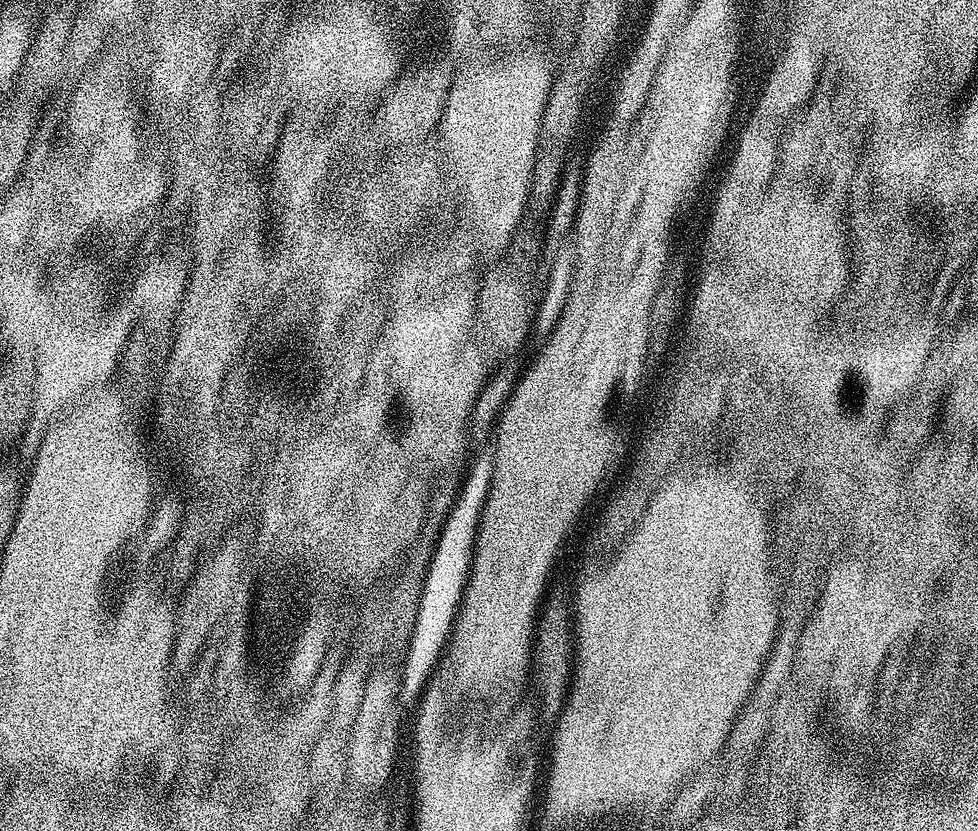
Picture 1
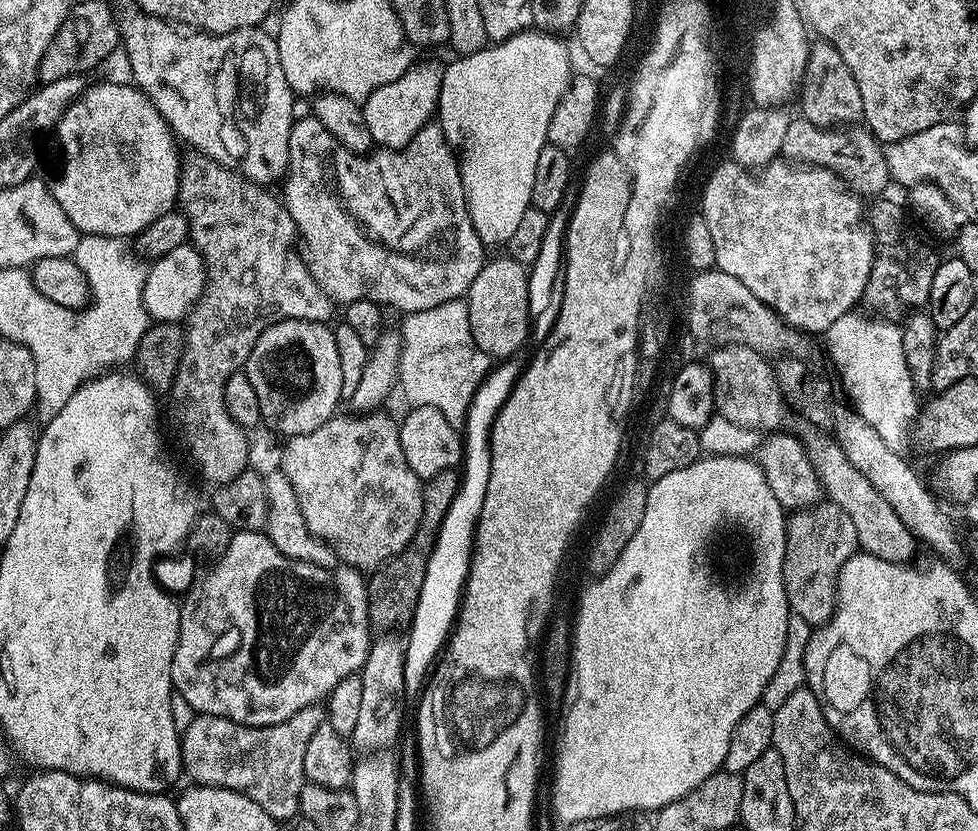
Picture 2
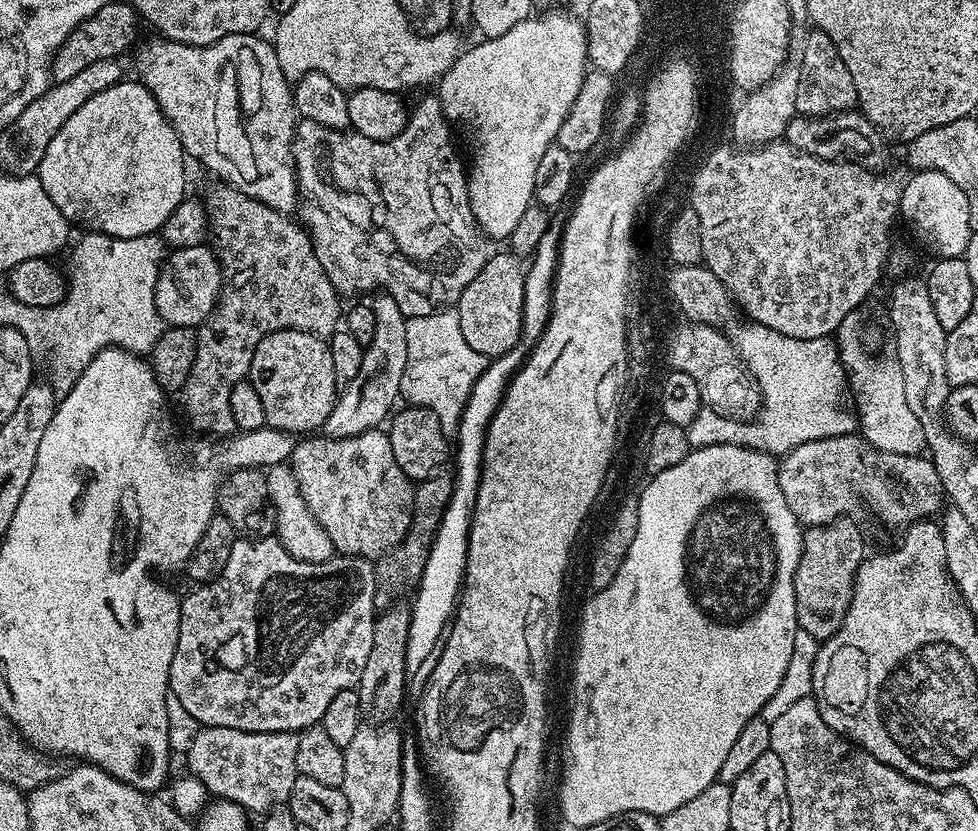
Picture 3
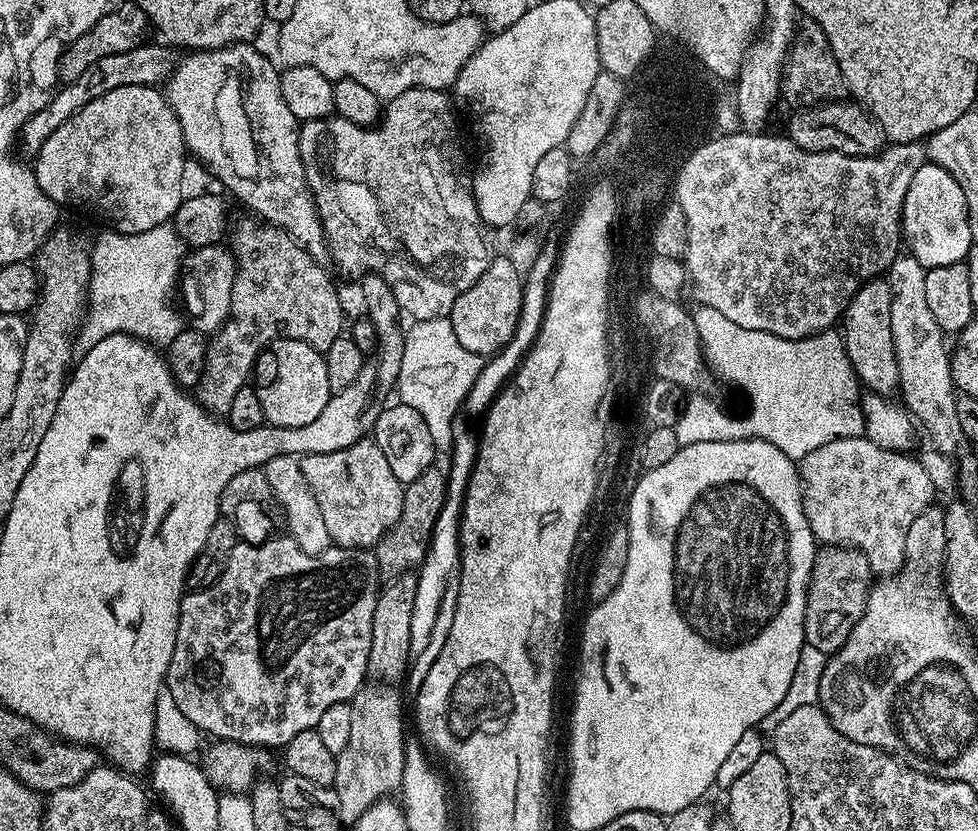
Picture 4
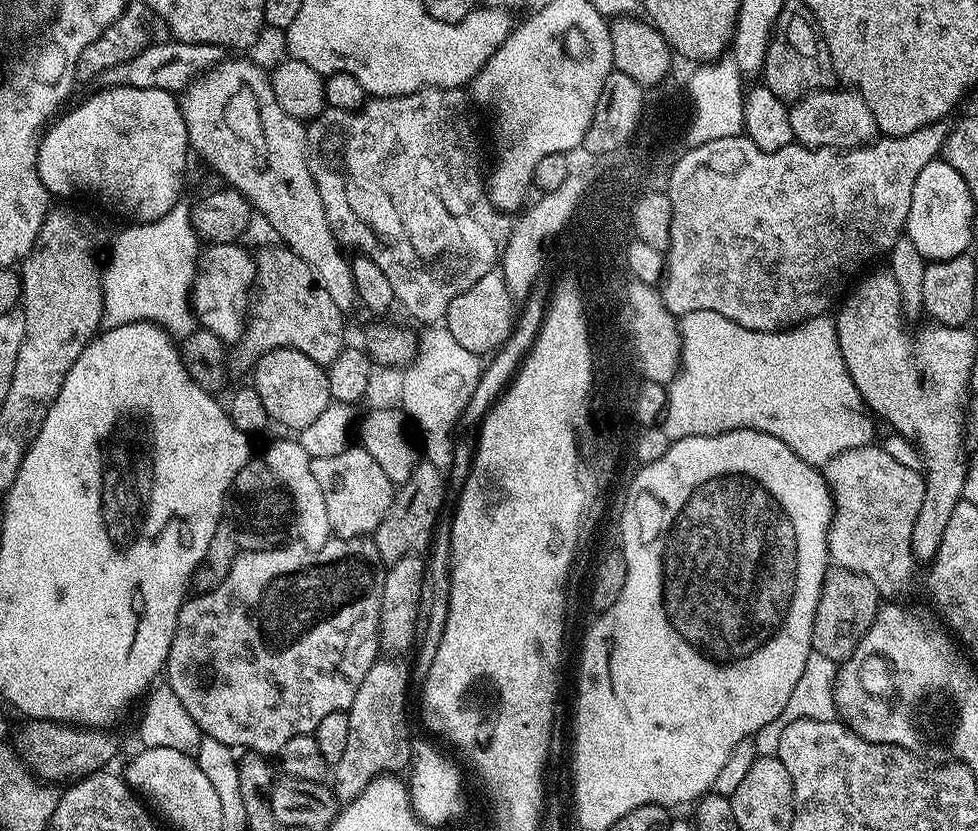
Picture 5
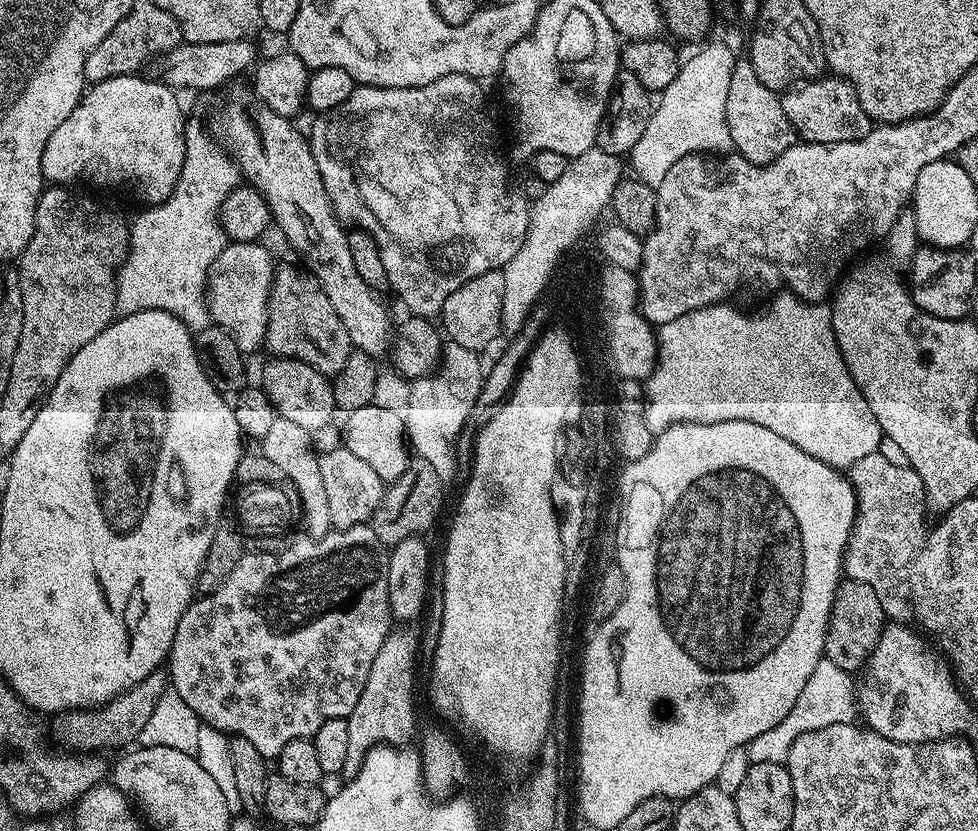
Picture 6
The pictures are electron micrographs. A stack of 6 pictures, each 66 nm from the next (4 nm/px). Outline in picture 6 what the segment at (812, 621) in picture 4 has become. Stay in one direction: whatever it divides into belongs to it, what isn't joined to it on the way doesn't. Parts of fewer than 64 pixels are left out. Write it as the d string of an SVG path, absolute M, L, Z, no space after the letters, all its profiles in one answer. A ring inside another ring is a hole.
M845 579L836 589L824 639L824 655L830 662L834 662L834 666L842 666L842 670L853 674L859 673L871 658L885 627L886 617L882 610L882 602L878 602L878 594L874 594L874 590L866 586L866 582Z

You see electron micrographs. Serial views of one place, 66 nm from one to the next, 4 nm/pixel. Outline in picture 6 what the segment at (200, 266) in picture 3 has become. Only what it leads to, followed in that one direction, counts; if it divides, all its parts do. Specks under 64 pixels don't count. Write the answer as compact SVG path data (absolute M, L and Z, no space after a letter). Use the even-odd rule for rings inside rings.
M230 242L214 258L208 272L208 309L212 324L226 330L245 354L256 352L264 344L268 329L268 295L272 289L274 263L263 243Z

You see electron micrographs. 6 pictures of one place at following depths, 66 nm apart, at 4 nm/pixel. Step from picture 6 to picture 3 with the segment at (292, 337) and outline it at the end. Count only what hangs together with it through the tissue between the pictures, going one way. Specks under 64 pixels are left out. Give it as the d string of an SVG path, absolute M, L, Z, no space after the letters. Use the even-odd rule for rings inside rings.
M219 186L220 188L212 188L208 192L208 197L203 197L202 203L206 211L208 211L208 231L211 236L210 244L214 249L216 256L220 259L220 266L225 273L231 274L225 279L224 287L220 289L220 301L216 303L216 309L208 315L208 319L195 329L196 334L196 353L194 354L194 366L190 366L190 378L186 378L183 388L180 389L179 399L184 399L184 412L188 415L188 420L194 427L200 431L200 434L207 434L212 438L227 438L237 431L234 417L230 415L230 390L234 390L234 386L238 386L238 382L242 382L247 377L252 359L254 358L254 350L258 350L258 342L262 342L262 338L266 338L266 334L277 332L278 330L302 330L309 332L321 338L327 338L337 331L339 322L342 320L342 308L340 312L340 303L342 297L336 291L335 286L330 282L330 278L326 278L326 270L322 270L322 262L318 262L318 258L312 249L312 241L308 239L308 233L291 215L274 210L270 206L266 206L262 202L258 202L254 198L250 198L246 194L242 194L236 188L227 186Z

